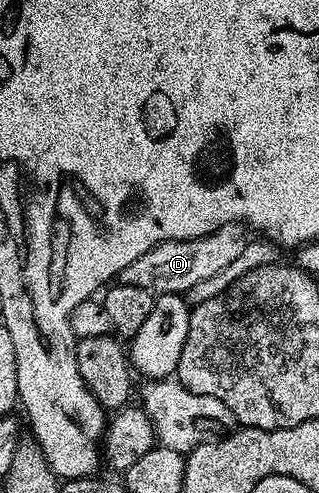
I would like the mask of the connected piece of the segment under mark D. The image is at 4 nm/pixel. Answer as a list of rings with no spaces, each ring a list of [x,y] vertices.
[[[229,224],[209,236],[190,240],[164,240],[159,246],[147,250],[147,254],[135,258],[131,266],[123,266],[119,280],[127,286],[139,286],[157,296],[166,296],[169,292],[186,294],[199,282],[204,282],[212,275],[218,274],[219,270],[226,269],[243,253],[246,241],[246,229],[239,224]]]

